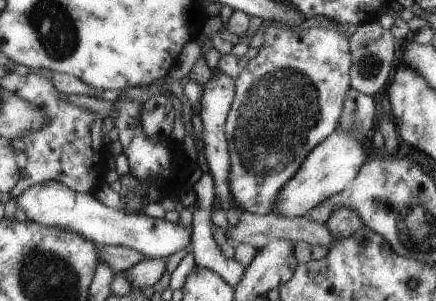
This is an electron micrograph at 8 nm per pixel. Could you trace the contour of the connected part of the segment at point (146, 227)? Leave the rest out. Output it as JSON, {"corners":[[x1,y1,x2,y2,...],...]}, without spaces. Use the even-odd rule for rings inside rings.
{"corners":[[46,181,37,185,32,185,16,198,19,206,25,211,29,220,40,222,46,226,62,226,74,232,82,232,84,238,94,240,96,244,103,247,106,245,126,246,138,250,146,257,166,257,167,259,186,248,191,242,191,229,181,222,170,222,143,214,132,214,123,210,106,206,100,202,96,195,84,194,62,181]]}

